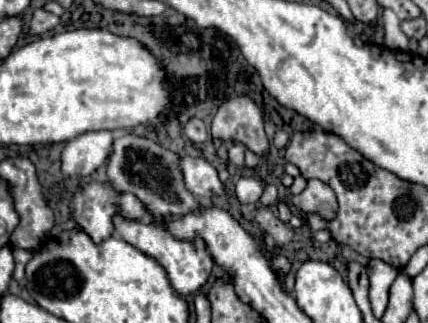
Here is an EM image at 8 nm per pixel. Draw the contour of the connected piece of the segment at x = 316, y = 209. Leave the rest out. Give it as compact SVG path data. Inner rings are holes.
M310 179L306 189L300 195L290 197L290 203L304 213L318 213L324 219L332 219L338 209L336 195L332 193L332 189L326 183L318 179Z

